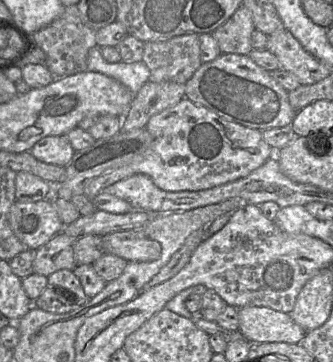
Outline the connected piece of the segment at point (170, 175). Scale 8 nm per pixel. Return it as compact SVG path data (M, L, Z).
M183 98L174 106L152 116L145 129L152 136L152 142L147 149L135 157L131 163L92 179L84 188L84 195L89 200L92 201L106 187L135 174L149 176L158 188L169 192L195 192L212 189L247 177L268 159L275 156L274 149L264 141L261 130L227 121L187 98Z

